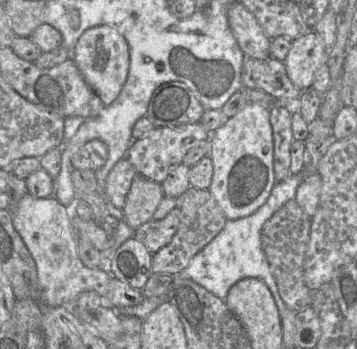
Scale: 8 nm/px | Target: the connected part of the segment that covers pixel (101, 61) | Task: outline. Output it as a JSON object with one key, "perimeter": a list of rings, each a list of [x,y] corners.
{"perimeter":[[[110,26],[91,27],[79,37],[72,58],[88,86],[105,106],[110,105],[120,94],[129,72],[130,52],[126,39]]]}

